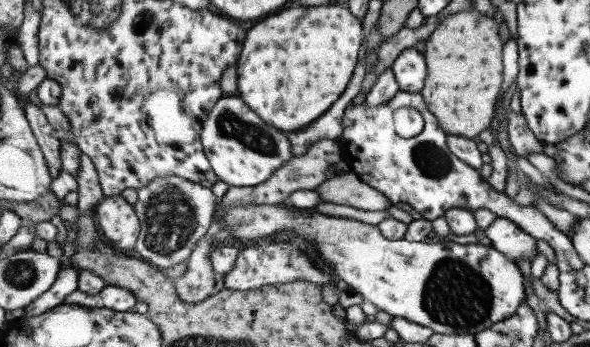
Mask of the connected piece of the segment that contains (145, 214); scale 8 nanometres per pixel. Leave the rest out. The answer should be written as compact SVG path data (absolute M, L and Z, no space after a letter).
M180 176L156 178L139 190L138 202L134 205L142 224L134 255L144 258L164 271L180 262L186 262L194 245L208 233L216 216L218 196L210 188Z

